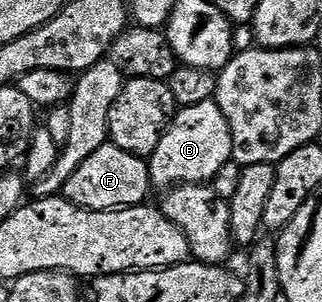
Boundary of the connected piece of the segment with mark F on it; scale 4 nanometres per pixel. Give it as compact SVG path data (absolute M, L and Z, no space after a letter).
M111 142L103 144L66 182L63 195L72 204L89 208L91 212L115 212L118 208L134 208L145 203L148 192L153 191L145 157L135 156Z

